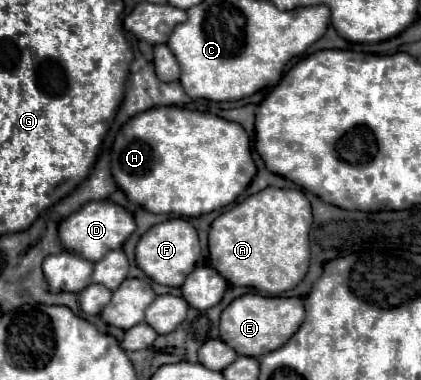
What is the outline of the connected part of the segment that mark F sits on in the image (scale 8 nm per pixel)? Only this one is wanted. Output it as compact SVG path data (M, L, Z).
M169 219L159 225L153 225L137 243L137 265L141 271L153 279L155 283L169 285L169 287L181 287L185 281L185 275L193 271L195 261L199 257L199 239L195 227L187 219Z

